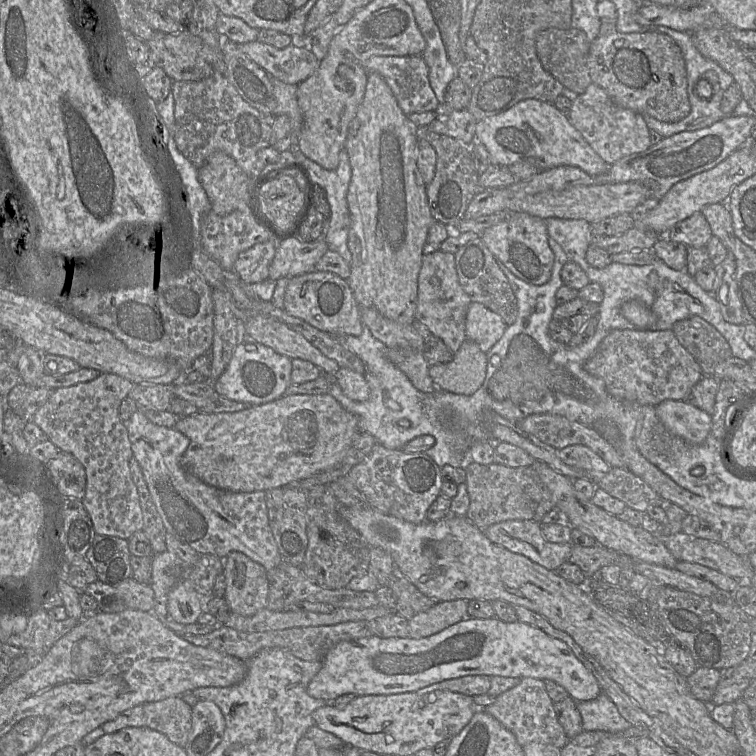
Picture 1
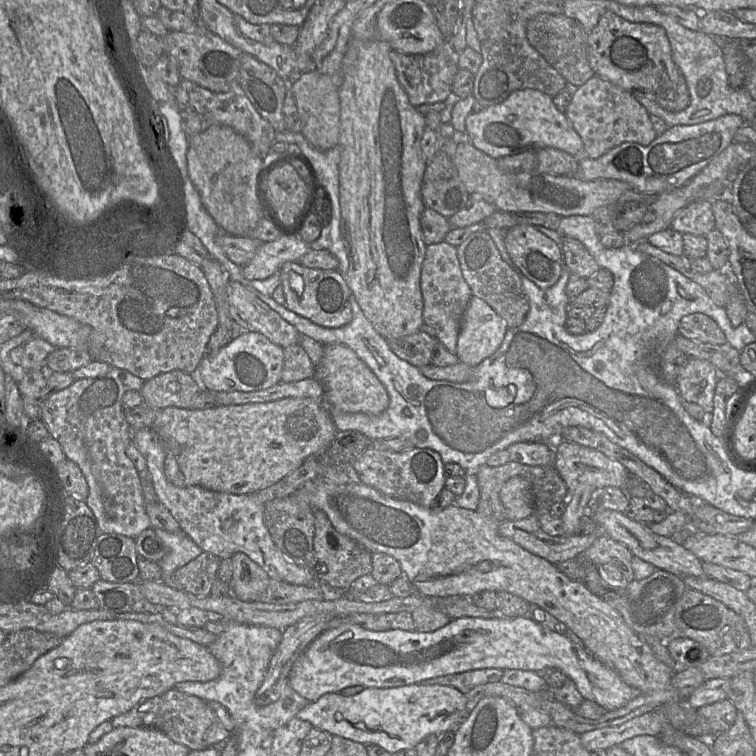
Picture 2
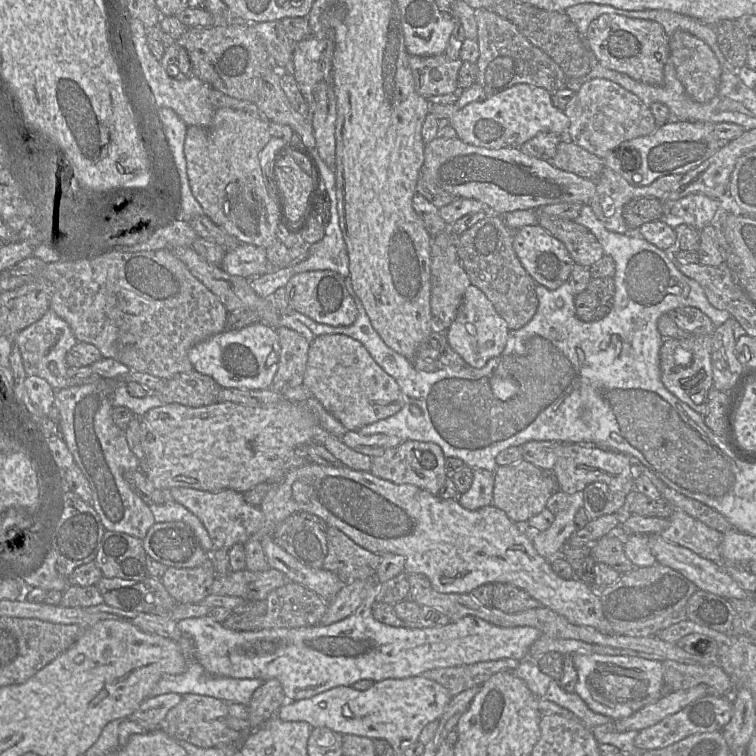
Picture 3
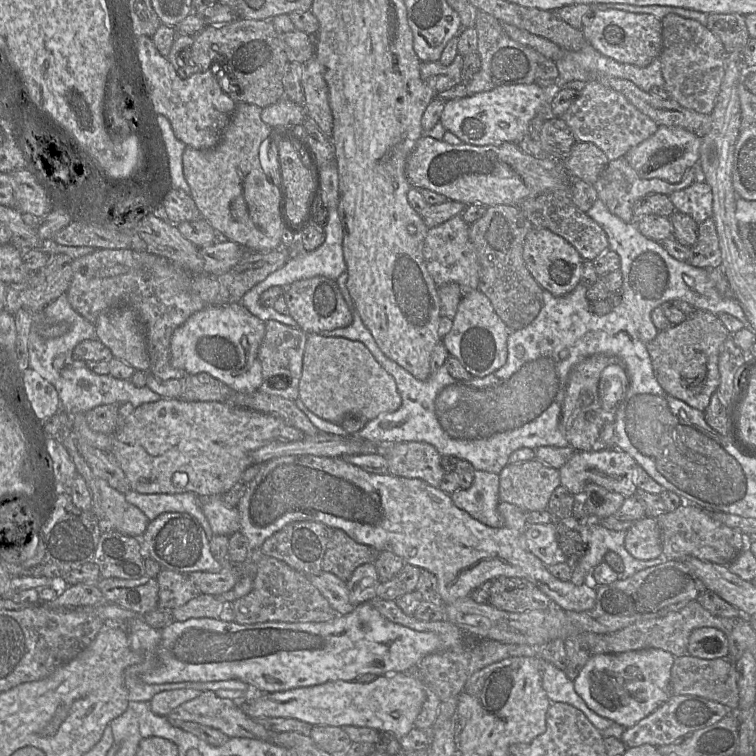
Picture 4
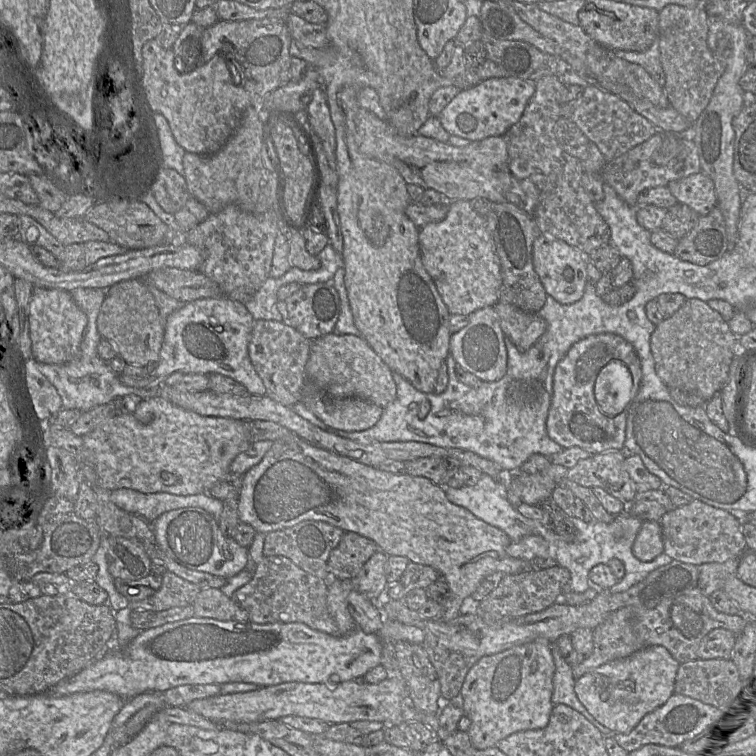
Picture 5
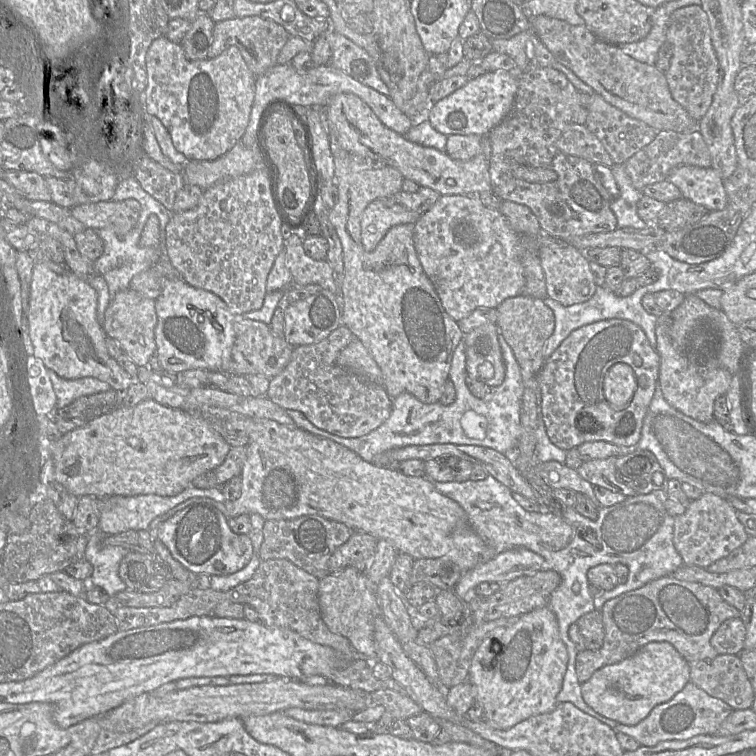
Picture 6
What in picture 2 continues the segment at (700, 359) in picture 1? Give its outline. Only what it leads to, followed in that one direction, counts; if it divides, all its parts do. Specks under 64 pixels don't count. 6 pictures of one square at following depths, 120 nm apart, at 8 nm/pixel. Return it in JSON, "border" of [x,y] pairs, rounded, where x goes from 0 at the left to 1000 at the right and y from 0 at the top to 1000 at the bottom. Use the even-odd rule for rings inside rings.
{"border":[[[915,414],[901,421],[897,442],[917,450],[946,456],[962,452],[960,444],[947,426],[930,414]]]}

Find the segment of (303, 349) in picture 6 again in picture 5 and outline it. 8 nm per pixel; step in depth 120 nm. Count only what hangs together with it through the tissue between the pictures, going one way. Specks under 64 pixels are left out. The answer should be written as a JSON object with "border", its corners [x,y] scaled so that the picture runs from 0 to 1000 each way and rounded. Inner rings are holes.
{"border":[[[403,505],[397,529],[431,562],[454,570],[480,570],[495,563],[507,540],[481,528],[440,526],[430,517]]]}

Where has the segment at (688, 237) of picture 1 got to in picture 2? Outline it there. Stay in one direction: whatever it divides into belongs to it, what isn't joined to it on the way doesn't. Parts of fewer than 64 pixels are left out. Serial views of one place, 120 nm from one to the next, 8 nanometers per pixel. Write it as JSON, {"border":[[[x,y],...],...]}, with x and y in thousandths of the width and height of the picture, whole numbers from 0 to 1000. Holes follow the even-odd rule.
{"border":[[[921,265],[913,267],[894,283],[886,302],[901,310],[933,313],[946,302],[942,266]]]}

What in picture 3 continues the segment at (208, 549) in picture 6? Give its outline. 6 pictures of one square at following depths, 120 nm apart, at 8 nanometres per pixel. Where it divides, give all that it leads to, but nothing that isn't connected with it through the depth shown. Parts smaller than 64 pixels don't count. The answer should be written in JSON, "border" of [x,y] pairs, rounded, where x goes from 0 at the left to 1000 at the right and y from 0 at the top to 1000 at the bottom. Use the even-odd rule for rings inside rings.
{"border":[[[239,689],[201,694],[189,712],[189,724],[197,737],[221,750],[257,751],[279,741],[254,698]]]}

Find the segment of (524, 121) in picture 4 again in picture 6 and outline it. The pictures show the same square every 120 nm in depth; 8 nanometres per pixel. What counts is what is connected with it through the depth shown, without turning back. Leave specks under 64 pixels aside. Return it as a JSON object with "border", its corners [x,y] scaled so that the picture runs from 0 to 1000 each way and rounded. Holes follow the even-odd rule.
{"border":[[[656,93],[622,104],[610,116],[571,136],[567,149],[570,165],[590,180],[631,177],[643,181],[675,148],[685,119],[680,95]]]}

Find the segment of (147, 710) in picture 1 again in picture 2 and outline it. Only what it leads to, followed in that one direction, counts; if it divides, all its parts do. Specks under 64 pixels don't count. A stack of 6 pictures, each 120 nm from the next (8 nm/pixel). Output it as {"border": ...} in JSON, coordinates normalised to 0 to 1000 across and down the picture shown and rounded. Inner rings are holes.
{"border":[[[229,910],[212,921],[202,962],[251,993],[271,991],[271,971],[283,952],[275,929]]]}

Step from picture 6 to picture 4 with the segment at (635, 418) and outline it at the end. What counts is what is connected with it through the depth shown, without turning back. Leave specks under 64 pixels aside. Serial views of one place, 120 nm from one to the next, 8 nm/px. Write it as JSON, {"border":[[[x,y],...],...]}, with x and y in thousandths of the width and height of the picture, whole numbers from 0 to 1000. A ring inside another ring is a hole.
{"border":[[[787,468],[769,476],[754,491],[743,533],[739,567],[761,597],[792,597],[811,591],[813,567],[813,544],[800,544],[791,521],[791,507],[796,491],[808,481],[820,480],[817,472],[803,468]]]}

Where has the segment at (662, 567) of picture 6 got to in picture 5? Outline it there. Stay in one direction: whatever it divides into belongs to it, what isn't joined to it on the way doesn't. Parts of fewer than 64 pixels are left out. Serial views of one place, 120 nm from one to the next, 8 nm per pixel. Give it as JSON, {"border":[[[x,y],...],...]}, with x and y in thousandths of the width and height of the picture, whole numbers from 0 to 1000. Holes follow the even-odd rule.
{"border":[[[828,677],[813,683],[807,692],[799,692],[787,685],[780,690],[767,688],[762,683],[755,683],[754,685],[762,698],[762,713],[753,718],[738,709],[735,713],[725,717],[730,720],[730,737],[735,741],[737,747],[754,755],[755,763],[751,779],[757,783],[774,783],[779,778],[780,754],[791,746],[803,746],[811,738],[819,739],[825,746],[827,761],[812,775],[806,778],[806,782],[810,784],[831,780],[837,774],[852,767],[860,757],[885,746],[890,741],[878,730],[857,743],[849,743],[839,735],[836,722],[851,689]],[[730,851],[730,866],[734,878],[729,922],[731,931],[747,931],[766,940],[782,954],[800,975],[811,975],[819,971],[813,966],[808,966],[795,958],[767,929],[761,915],[762,898],[758,893],[758,882],[746,873],[735,851]]]}

